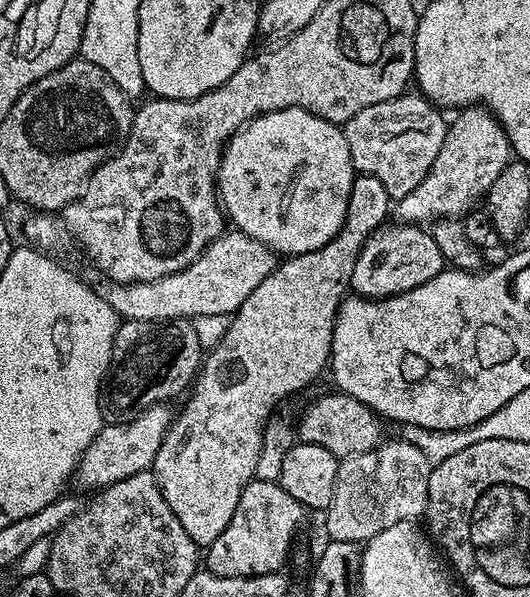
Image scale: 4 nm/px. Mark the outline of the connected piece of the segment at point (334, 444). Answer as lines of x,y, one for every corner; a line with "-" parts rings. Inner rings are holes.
331,393
320,395
304,411
300,424
296,423
294,430
299,442
310,445
322,445
322,449
330,449
336,458
341,460
358,453
370,453
370,449
379,447
382,442
380,426
382,420
362,401
354,401
354,397

